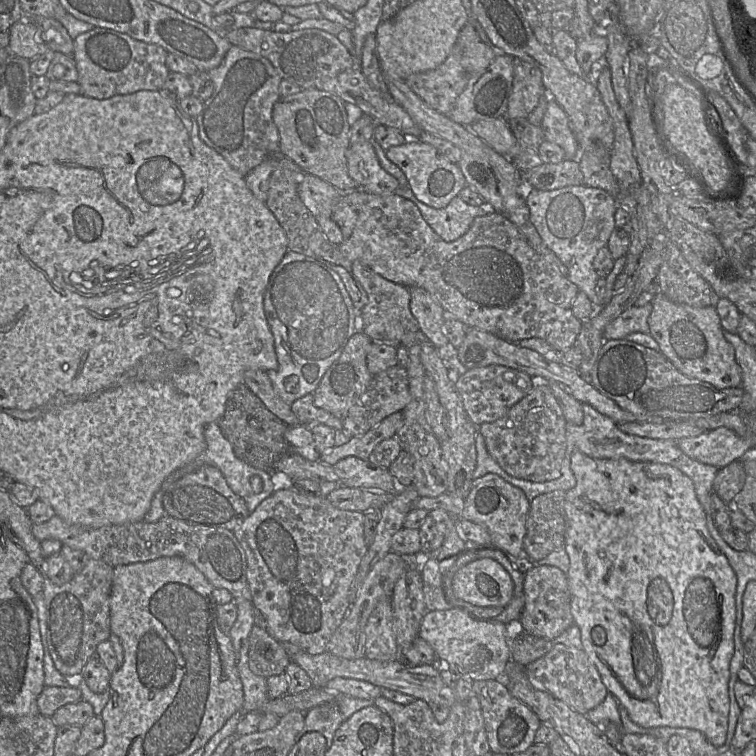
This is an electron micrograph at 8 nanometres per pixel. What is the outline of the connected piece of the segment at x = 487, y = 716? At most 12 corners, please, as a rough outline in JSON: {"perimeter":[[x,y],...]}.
{"perimeter":[[503,680],[474,681],[492,753],[534,744],[542,723]]}

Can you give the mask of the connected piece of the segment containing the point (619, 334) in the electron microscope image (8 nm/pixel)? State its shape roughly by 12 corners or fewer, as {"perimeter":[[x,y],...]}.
{"perimeter":[[651,303],[634,305],[605,327],[604,340],[650,334]]}

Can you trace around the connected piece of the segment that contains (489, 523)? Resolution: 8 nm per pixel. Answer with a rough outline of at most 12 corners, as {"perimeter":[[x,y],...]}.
{"perimeter":[[497,474],[473,480],[466,498],[445,492],[413,508],[442,509],[483,526],[522,557],[530,501]]}

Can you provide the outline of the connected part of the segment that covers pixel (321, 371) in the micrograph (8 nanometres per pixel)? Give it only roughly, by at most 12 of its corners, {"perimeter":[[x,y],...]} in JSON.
{"perimeter":[[288,250],[264,311],[286,404],[313,394],[356,333],[327,262]]}

